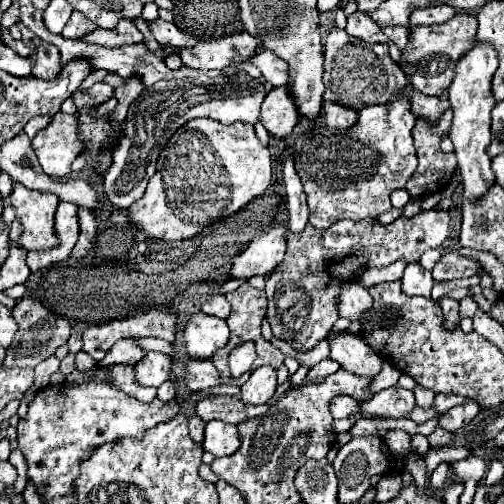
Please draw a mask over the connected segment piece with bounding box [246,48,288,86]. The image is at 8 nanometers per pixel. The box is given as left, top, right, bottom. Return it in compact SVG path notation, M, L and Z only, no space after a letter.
M268 48L264 52L256 52L256 56L252 56L252 60L248 60L246 64L258 66L262 76L272 86L284 86L288 82L288 64L278 56L274 56Z

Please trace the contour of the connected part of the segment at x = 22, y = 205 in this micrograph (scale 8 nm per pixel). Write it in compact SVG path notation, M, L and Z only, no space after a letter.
M14 184L8 202L16 210L16 218L22 224L20 244L26 250L40 250L56 246L54 234L54 212L58 206L56 194L32 192L22 184Z

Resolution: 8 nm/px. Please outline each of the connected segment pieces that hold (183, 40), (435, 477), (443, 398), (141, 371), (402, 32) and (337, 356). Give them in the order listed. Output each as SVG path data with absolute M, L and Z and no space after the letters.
M154 20L150 22L150 30L154 34L154 38L164 44L164 46L176 46L176 48L192 48L194 44L200 42L198 36L188 34L184 30L180 30L174 22L166 22L166 20Z
M443 462L434 470L430 477L430 489L433 492L442 491L447 478L448 464Z
M436 394L436 400L434 400L434 408L444 414L446 410L450 410L452 406L456 404L464 404L464 398L462 396L456 396L456 394Z
M146 352L134 364L134 372L140 386L160 386L170 378L170 358L160 352Z
M390 26L390 28L384 28L384 34L386 34L388 40L392 40L400 50L406 48L406 44L408 44L408 28L406 28L406 26Z
M330 332L330 358L336 360L346 372L356 376L374 378L380 374L386 360L374 352L364 338L358 334L344 334L344 332Z

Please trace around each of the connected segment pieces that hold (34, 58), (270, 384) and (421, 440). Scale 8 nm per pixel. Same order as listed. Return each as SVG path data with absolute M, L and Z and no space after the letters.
M16 22L16 26L22 32L22 42L32 50L30 54L30 64L32 64L32 74L42 80L52 80L58 76L62 70L60 66L60 52L56 46L40 40L36 34L32 34L22 22Z
M272 366L256 368L248 382L240 388L240 400L244 404L266 404L276 392L276 370Z
M416 434L412 436L410 450L417 455L424 456L424 454L429 450L430 445L427 440L427 437Z

